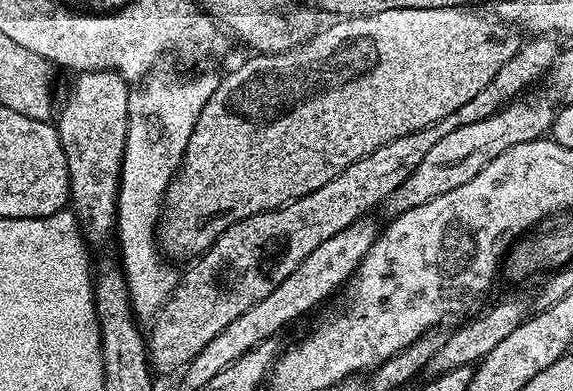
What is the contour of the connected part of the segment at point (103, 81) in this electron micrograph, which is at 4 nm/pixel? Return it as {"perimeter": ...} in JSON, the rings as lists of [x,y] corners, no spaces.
{"perimeter":[[[109,69],[80,72],[76,77],[79,78],[71,98],[64,105],[62,102],[58,110],[57,128],[69,167],[70,208],[86,240],[88,237],[99,245],[102,241],[110,242],[117,233],[119,176],[123,169],[119,143],[127,143],[129,87],[118,73]]]}

